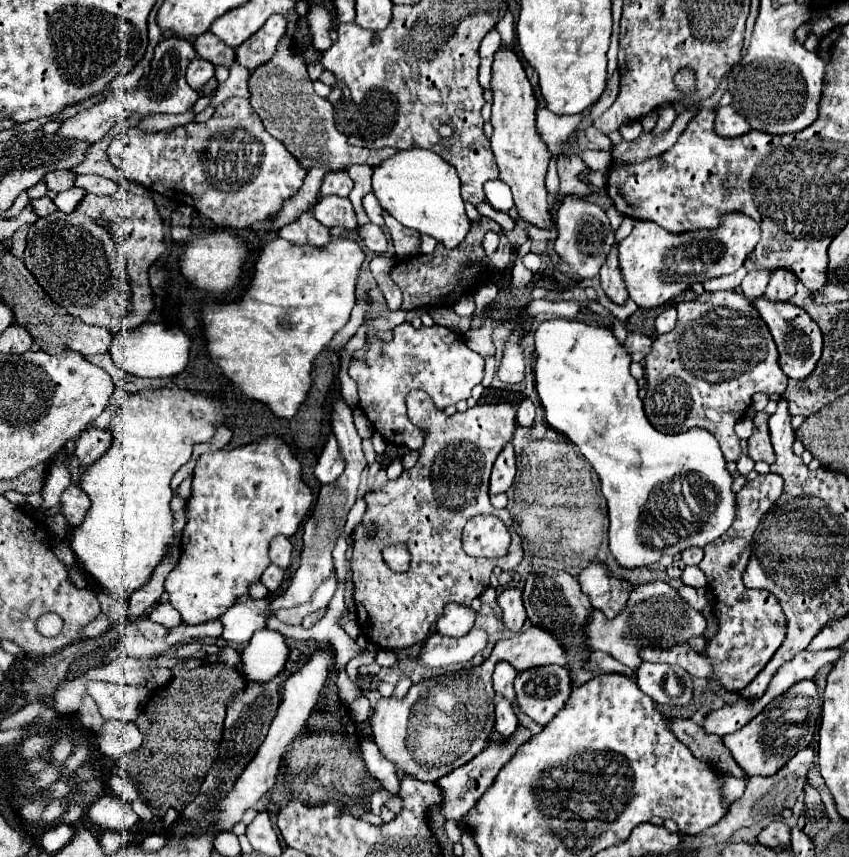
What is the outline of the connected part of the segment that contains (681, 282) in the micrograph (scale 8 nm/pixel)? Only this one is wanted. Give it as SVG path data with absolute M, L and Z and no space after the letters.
M740 211L724 213L722 225L716 229L698 229L688 233L672 233L660 229L660 225L654 225L652 221L634 219L632 233L618 243L620 267L630 297L640 307L650 309L668 303L696 281L702 283L710 277L734 273L738 267L742 267L744 259L756 247L758 239L758 223Z

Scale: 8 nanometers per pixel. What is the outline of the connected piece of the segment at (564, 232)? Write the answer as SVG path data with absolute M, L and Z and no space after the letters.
M566 197L556 211L556 225L558 225L558 239L554 243L556 253L560 259L582 279L594 279L600 273L600 267L610 251L614 241L614 231L610 229L610 223L606 219L606 213L592 203L590 199L580 197Z

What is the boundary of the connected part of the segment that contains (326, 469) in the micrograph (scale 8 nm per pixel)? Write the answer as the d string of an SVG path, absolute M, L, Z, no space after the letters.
M330 435L322 455L318 457L316 463L316 479L322 485L330 485L332 481L336 481L340 477L340 473L344 471L344 459L340 457L340 449L338 449L338 441L334 435Z

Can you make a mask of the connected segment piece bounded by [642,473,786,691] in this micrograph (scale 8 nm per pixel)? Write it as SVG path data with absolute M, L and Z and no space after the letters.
M766 473L766 475L758 475L756 479L748 481L740 491L738 491L738 513L736 513L736 521L732 525L732 529L720 537L720 541L712 543L712 545L706 545L704 547L704 559L700 563L700 569L706 573L708 577L708 587L710 591L714 593L716 597L716 603L714 603L714 611L718 615L718 633L712 641L707 642L707 649L702 653L695 652L687 643L684 645L675 645L668 649L646 649L642 653L644 661L650 661L650 663L668 663L668 665L678 665L682 669L686 669L692 677L712 677L712 675L718 675L720 683L726 683L726 689L732 689L732 691L740 691L744 689L762 669L764 665L770 661L770 657L776 653L776 649L782 645L784 637L786 637L786 617L782 613L782 607L778 603L776 597L772 597L772 593L768 591L752 591L752 589L746 589L744 583L742 583L742 573L750 561L750 555L752 555L752 537L754 537L754 531L762 519L762 515L778 501L778 497L782 495L784 491L784 479L776 473Z

